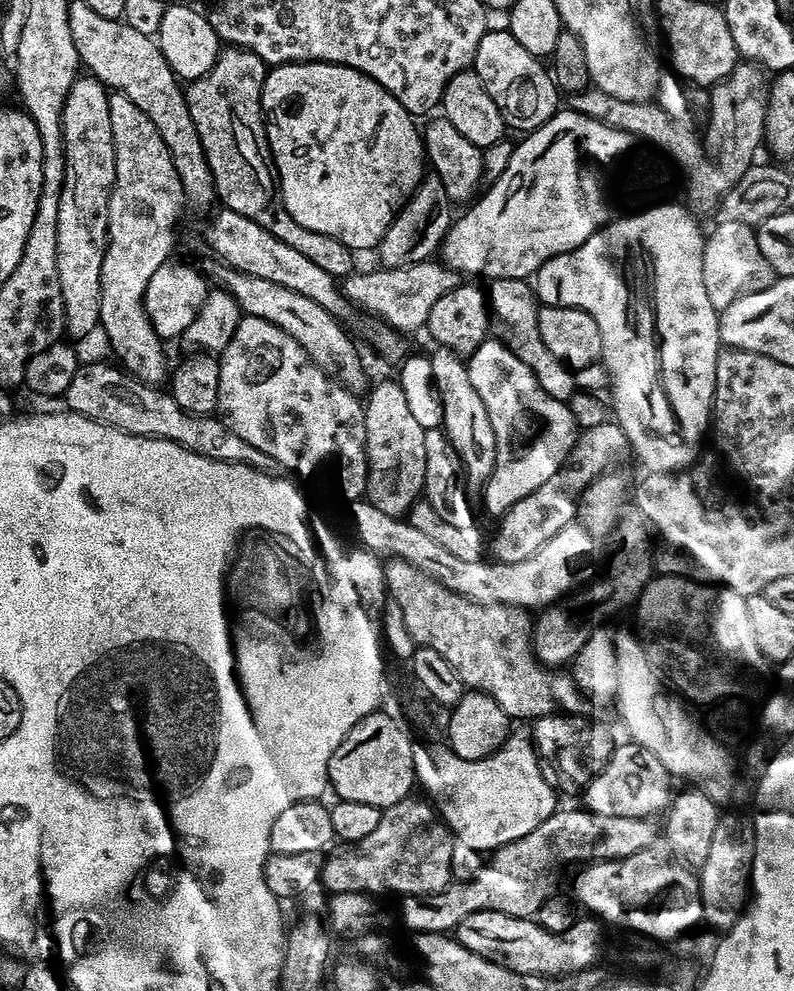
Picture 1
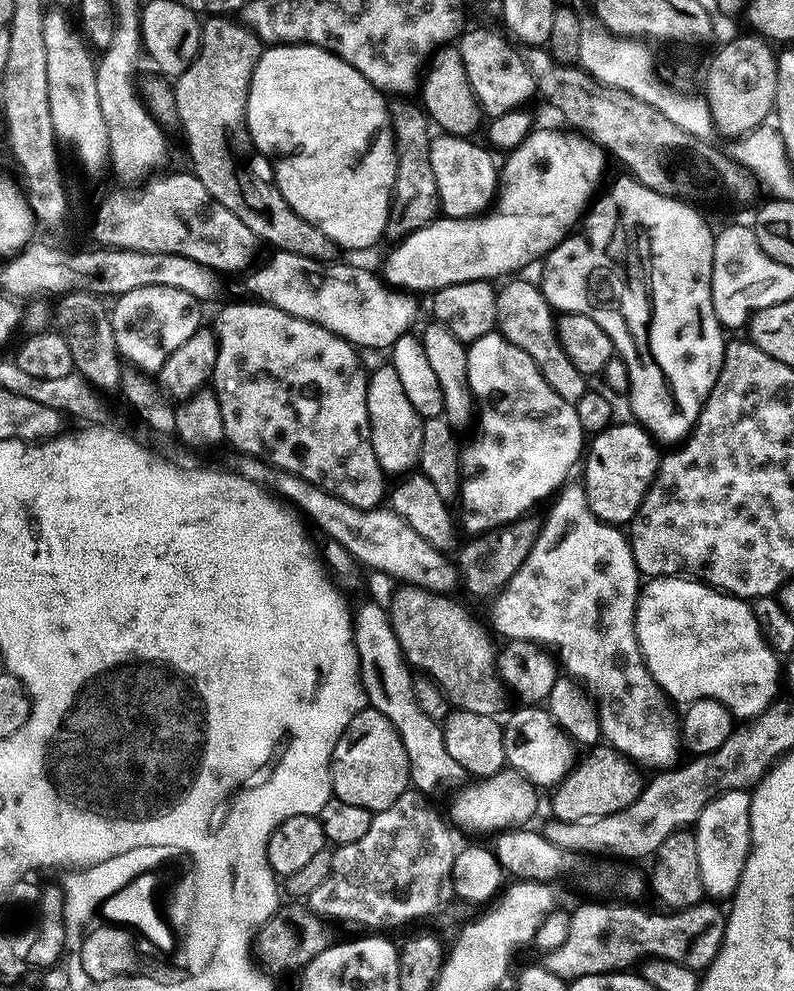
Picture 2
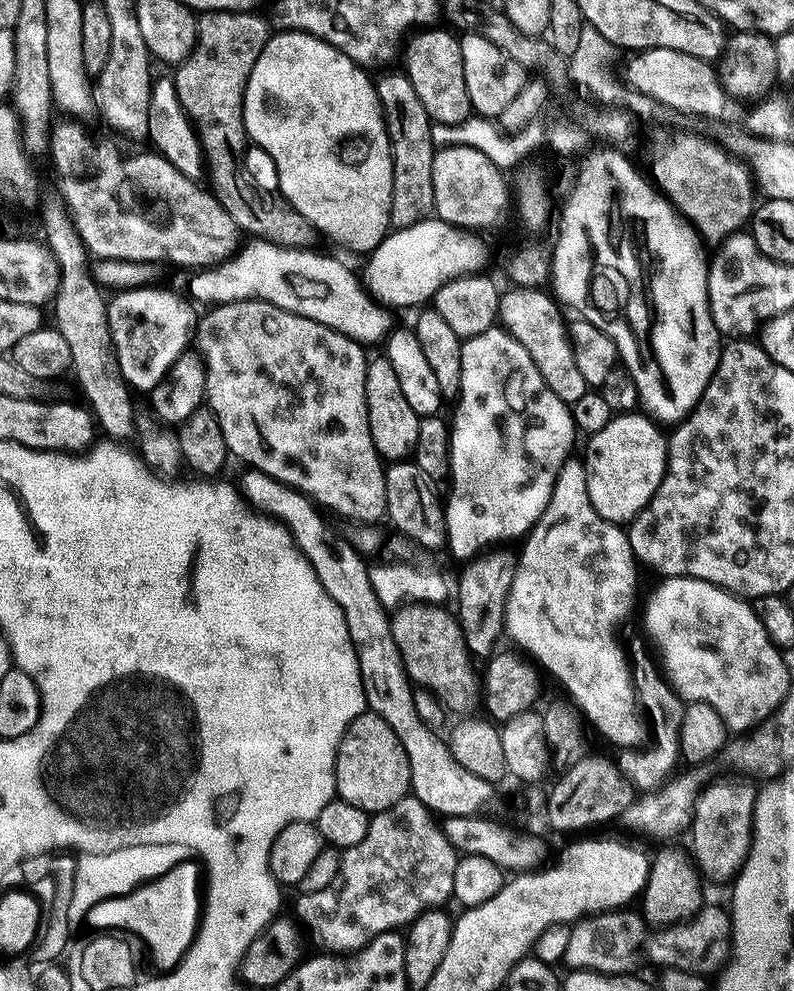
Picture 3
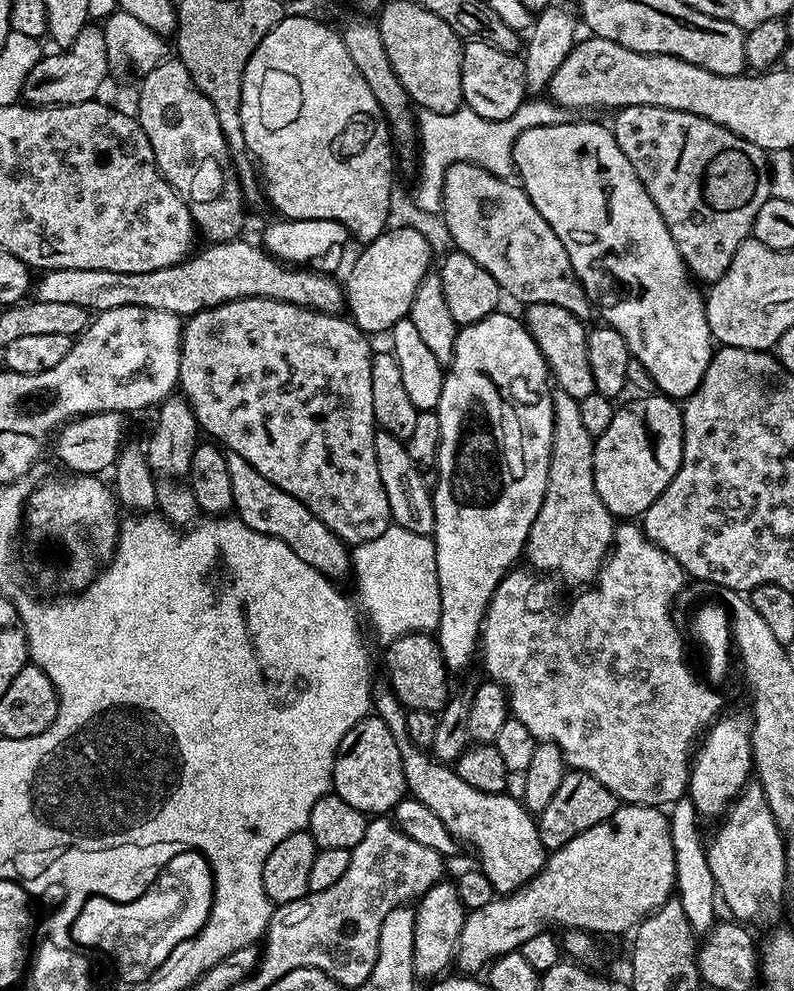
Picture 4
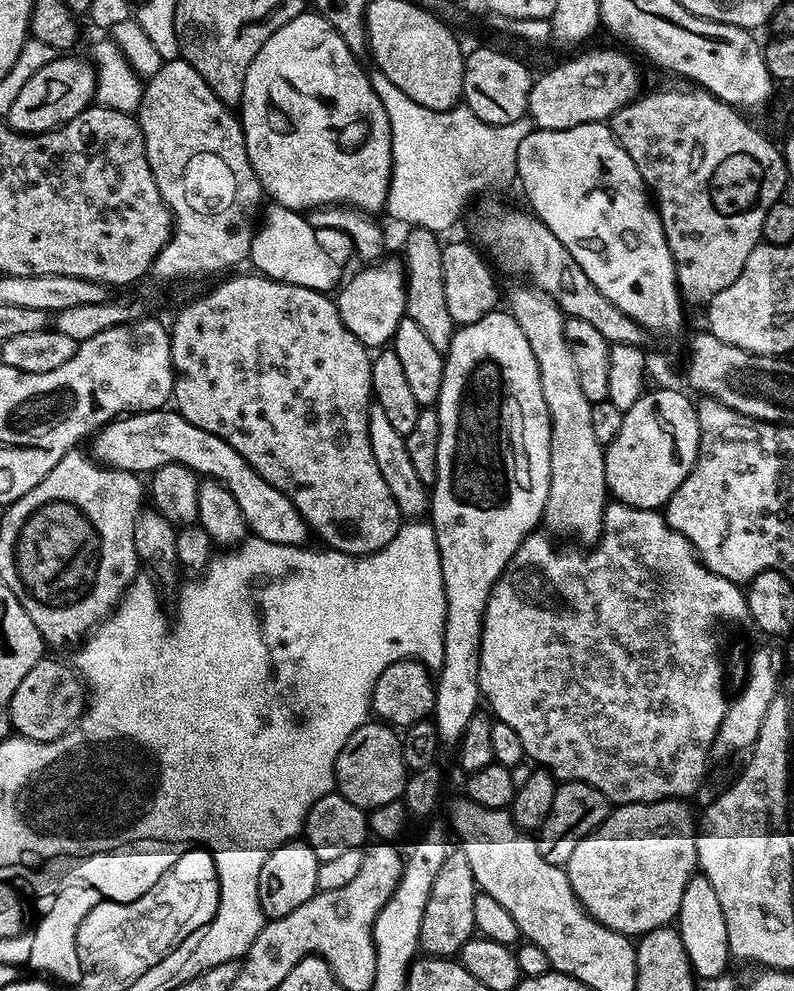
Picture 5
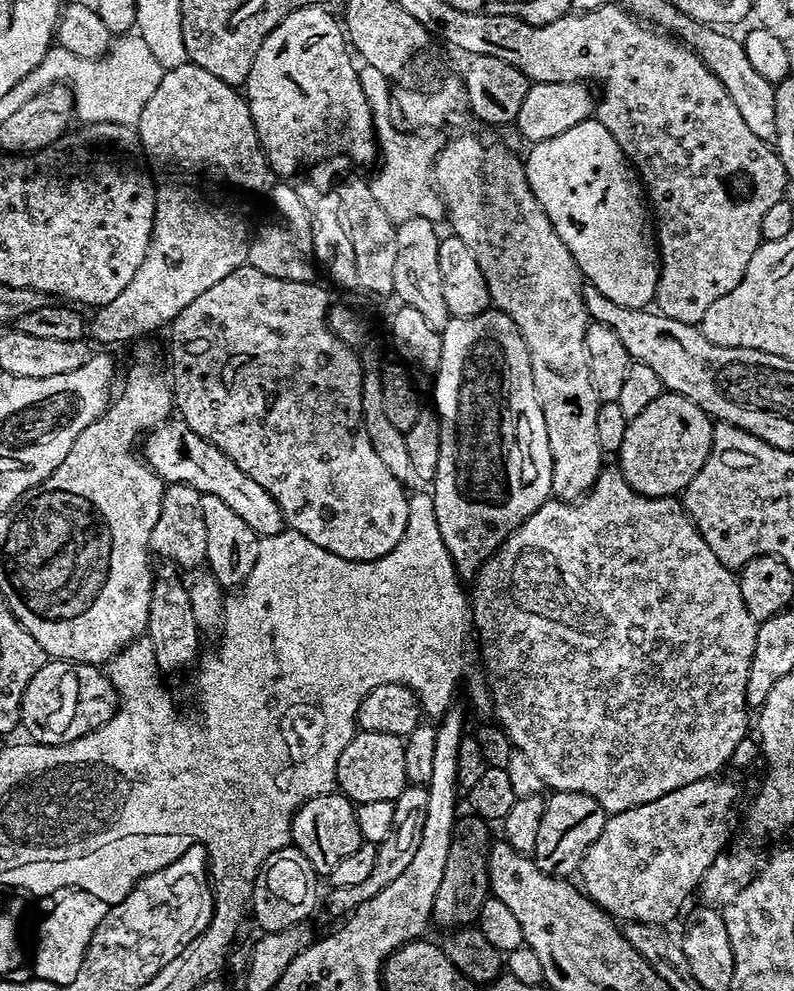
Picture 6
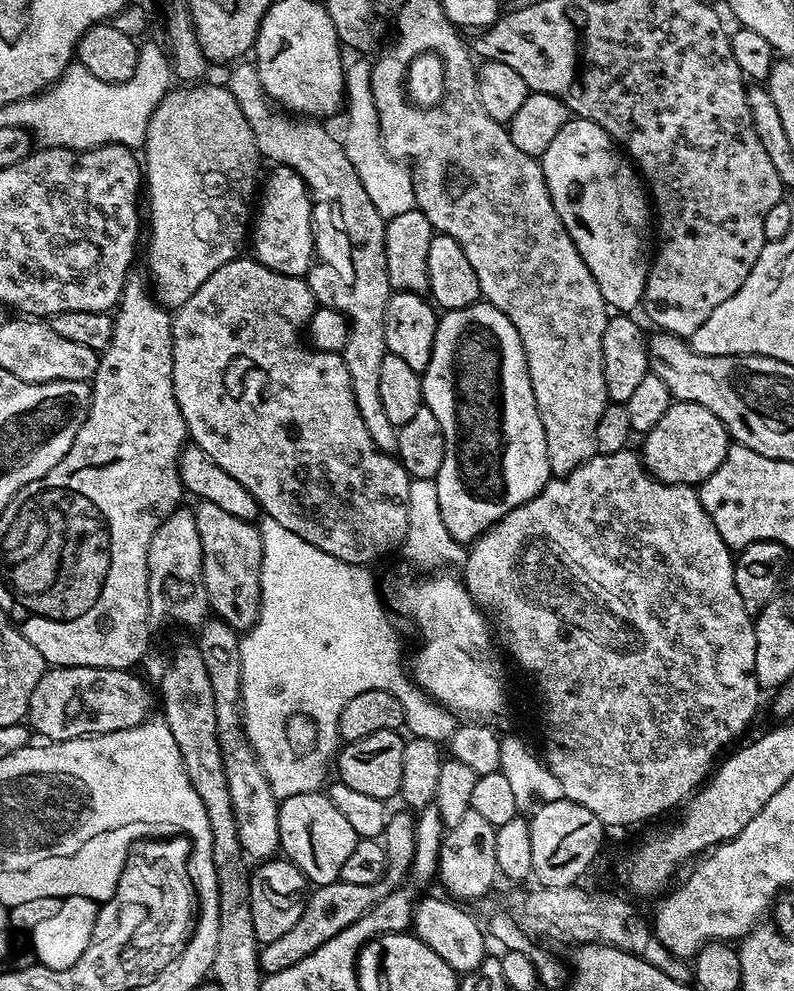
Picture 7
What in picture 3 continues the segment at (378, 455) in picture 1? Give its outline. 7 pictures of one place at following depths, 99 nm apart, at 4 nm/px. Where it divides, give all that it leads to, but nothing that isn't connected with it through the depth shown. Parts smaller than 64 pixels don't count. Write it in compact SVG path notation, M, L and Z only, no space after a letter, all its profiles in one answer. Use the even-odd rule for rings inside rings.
M373 355L368 361L366 406L370 422L370 438L374 438L376 452L388 462L407 461L416 451L418 426L422 418L410 407L398 378L394 375L394 366L390 366L387 355Z

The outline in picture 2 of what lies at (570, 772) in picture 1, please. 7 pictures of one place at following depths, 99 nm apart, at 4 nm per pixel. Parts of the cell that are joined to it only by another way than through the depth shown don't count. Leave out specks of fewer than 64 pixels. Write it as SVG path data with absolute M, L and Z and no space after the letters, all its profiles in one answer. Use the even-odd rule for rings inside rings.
M524 706L507 721L503 721L504 749L509 769L519 772L537 789L555 789L572 771L577 763L577 745L571 736L556 724L551 712L544 706Z

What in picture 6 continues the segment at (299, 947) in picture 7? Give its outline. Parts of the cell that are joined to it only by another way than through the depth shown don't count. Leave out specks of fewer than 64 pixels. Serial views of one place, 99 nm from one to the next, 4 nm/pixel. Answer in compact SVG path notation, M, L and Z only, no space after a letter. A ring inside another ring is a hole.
M405 785L402 794L394 801L394 822L390 834L381 844L376 845L376 861L370 878L358 882L358 886L346 886L345 888L332 888L328 896L328 912L332 916L347 917L362 902L374 898L374 894L381 892L394 878L399 878L407 869L407 865L414 858L418 850L419 840L422 839L422 829L426 824L427 803L429 792L427 787L421 785Z

